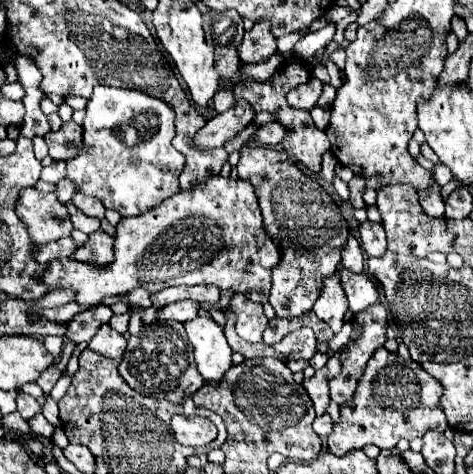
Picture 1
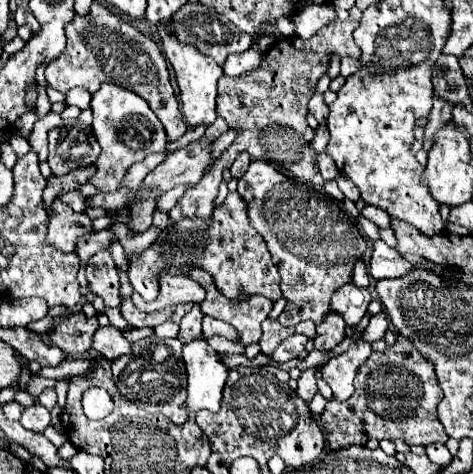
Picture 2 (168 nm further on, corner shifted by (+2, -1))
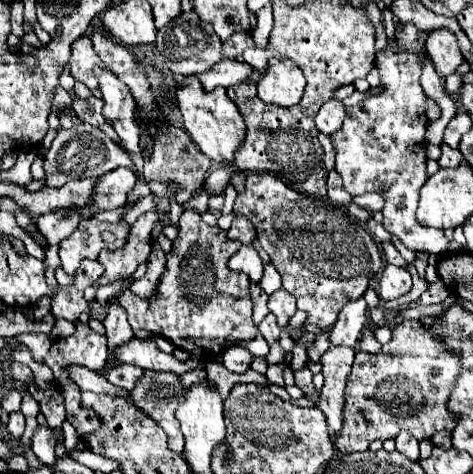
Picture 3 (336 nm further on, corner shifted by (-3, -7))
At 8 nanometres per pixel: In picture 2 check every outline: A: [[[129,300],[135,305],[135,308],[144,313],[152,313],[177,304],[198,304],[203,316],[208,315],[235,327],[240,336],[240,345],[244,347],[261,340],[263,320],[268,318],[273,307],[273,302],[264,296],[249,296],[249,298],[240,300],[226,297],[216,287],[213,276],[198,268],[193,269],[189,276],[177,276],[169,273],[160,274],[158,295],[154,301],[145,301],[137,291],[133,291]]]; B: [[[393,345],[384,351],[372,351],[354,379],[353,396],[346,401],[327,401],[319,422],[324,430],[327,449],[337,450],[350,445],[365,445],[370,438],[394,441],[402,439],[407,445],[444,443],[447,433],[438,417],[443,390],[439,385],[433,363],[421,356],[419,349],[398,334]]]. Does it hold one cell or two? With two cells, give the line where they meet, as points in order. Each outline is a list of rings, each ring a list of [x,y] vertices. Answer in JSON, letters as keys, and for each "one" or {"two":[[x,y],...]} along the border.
{"A":{"two":[[187,276],[198,282],[205,291],[203,299],[198,304]]},"B":"one"}

